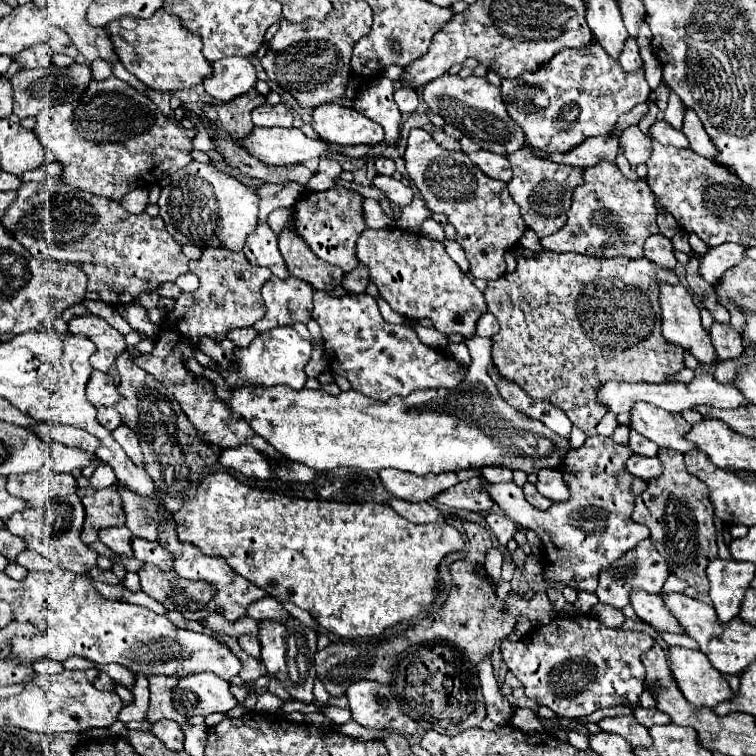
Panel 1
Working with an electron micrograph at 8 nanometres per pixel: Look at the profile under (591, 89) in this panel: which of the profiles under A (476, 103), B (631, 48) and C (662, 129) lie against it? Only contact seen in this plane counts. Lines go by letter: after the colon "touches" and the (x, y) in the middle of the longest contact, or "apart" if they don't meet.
A: touches (510, 116)
B: touches (626, 71)
C: apart

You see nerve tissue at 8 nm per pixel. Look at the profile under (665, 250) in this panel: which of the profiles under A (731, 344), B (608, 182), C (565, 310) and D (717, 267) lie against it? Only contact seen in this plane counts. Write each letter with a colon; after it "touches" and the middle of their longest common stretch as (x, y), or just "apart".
A: apart
B: touches (645, 240)
C: touches (657, 264)
D: apart

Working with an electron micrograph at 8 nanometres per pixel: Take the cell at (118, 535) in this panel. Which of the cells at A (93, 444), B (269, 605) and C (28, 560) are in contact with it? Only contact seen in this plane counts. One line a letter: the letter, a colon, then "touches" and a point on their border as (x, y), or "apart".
A: apart
B: apart
C: apart

